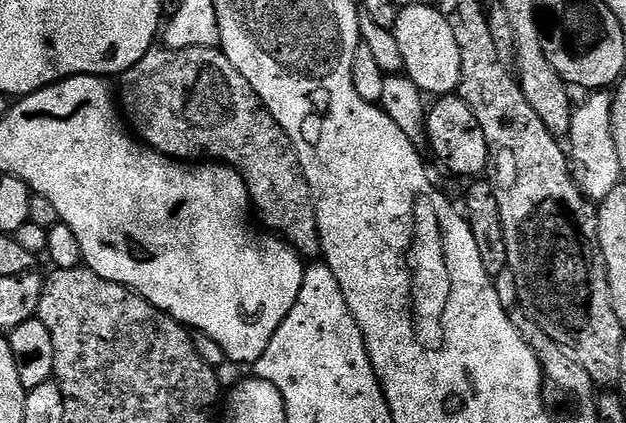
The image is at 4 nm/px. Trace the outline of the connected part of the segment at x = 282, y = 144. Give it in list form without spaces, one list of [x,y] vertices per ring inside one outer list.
[[[155,47],[148,50],[144,59],[140,59],[140,63],[136,63],[121,74],[120,81],[122,81],[122,90],[117,90],[116,97],[120,102],[121,112],[129,128],[149,148],[163,153],[165,157],[205,159],[210,163],[229,165],[244,179],[253,212],[258,212],[258,217],[262,220],[261,228],[281,237],[303,258],[319,256],[322,244],[318,239],[314,201],[310,197],[308,183],[302,178],[302,168],[296,151],[288,135],[278,126],[274,116],[267,111],[254,88],[248,83],[248,79],[244,79],[240,71],[233,69],[229,59],[222,54],[221,48]]]

